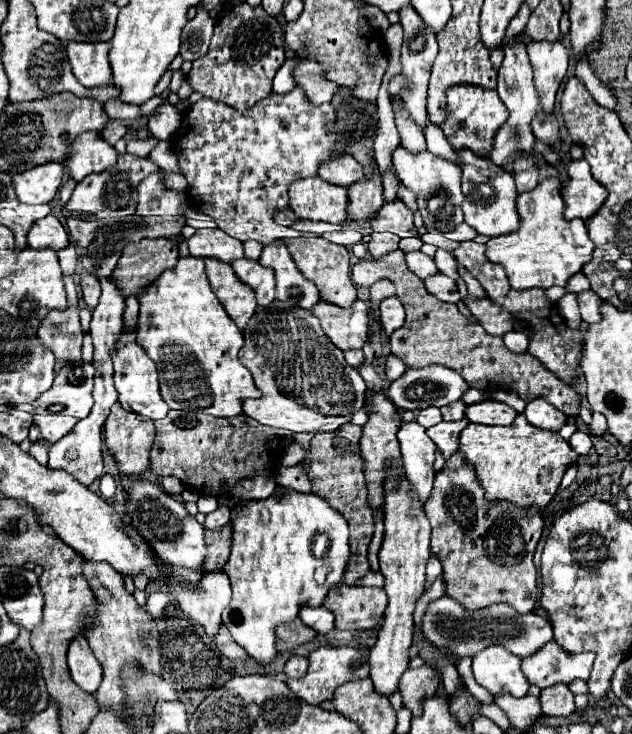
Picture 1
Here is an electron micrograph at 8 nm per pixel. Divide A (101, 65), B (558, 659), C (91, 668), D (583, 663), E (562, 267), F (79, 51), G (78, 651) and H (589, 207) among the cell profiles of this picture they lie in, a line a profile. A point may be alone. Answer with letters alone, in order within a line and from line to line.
A F
B D
C G
E
H

